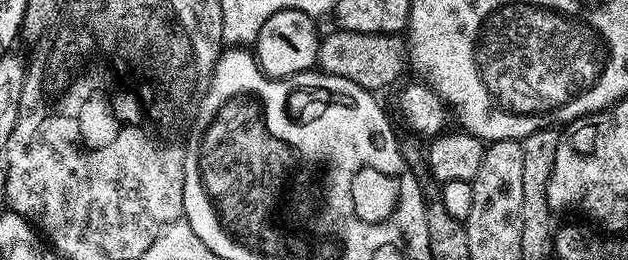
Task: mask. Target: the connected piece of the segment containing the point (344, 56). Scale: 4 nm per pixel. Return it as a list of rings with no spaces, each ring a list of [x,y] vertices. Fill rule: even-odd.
[[[335,29],[321,39],[318,47],[317,65],[321,73],[340,76],[360,84],[360,88],[379,92],[390,86],[408,70],[408,42],[402,34],[373,34],[372,32],[348,32]]]

